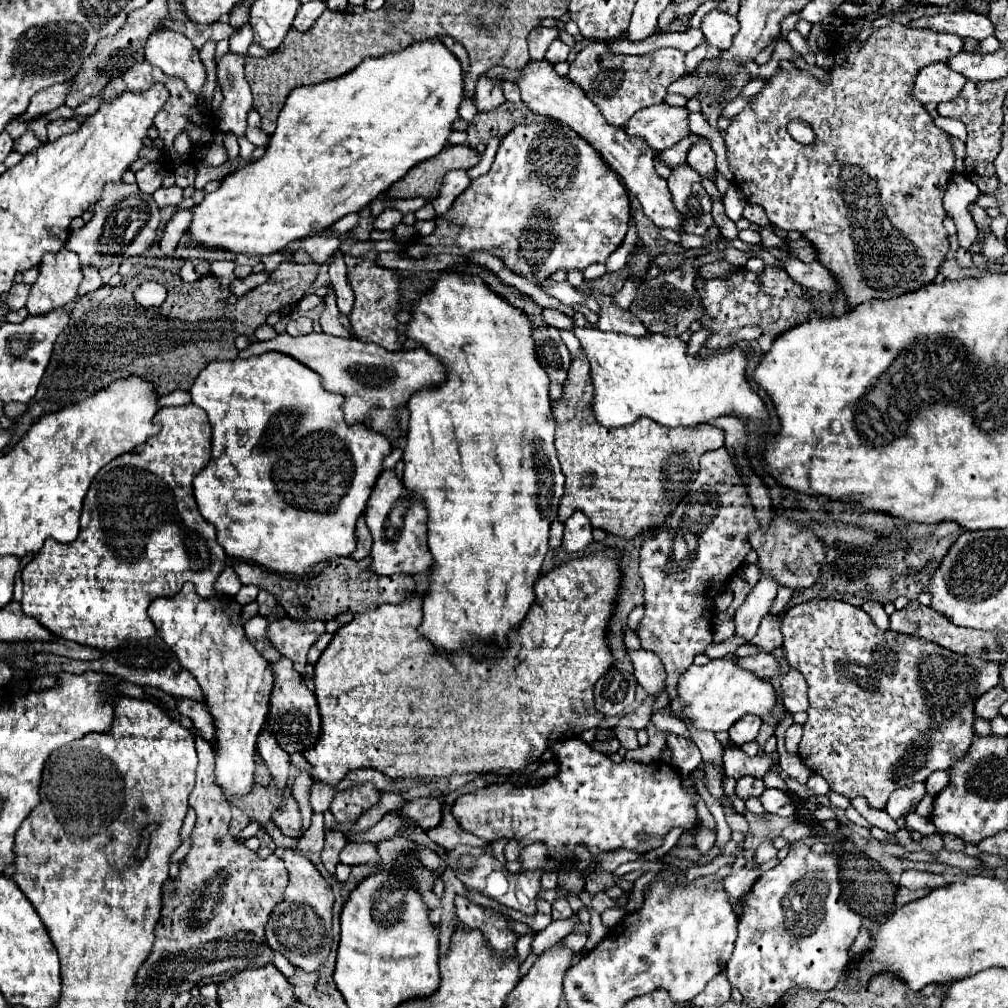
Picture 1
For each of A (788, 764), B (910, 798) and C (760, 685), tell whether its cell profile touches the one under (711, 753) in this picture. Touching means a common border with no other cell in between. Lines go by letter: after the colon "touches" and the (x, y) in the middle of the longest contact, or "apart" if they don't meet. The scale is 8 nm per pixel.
A: apart
B: apart
C: touches (700, 728)

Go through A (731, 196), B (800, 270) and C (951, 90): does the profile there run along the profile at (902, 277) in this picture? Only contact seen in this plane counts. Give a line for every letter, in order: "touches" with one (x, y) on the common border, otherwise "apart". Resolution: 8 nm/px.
A: touches (741, 192)
B: touches (830, 271)
C: touches (915, 77)

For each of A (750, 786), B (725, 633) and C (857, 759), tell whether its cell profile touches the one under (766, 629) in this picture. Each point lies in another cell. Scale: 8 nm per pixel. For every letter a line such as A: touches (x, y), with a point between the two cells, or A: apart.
A: apart
B: apart
C: touches (781, 631)

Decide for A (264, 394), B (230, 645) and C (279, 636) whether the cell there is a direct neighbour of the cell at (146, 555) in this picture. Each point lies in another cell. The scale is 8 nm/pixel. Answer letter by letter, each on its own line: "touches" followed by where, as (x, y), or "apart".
A: touches (199, 473)
B: touches (173, 595)
C: apart

